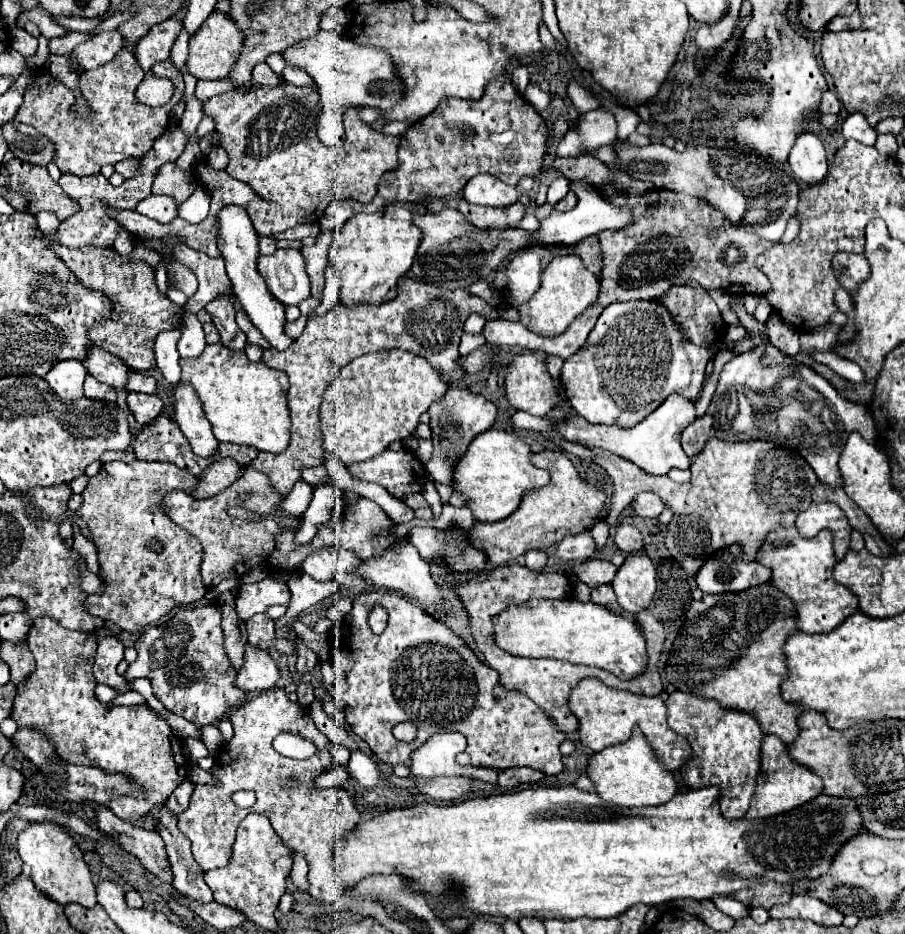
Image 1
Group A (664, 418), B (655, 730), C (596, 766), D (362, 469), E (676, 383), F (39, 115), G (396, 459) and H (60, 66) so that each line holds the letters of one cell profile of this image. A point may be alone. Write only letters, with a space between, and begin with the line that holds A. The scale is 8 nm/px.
A
B
C
D G
E
F
H

